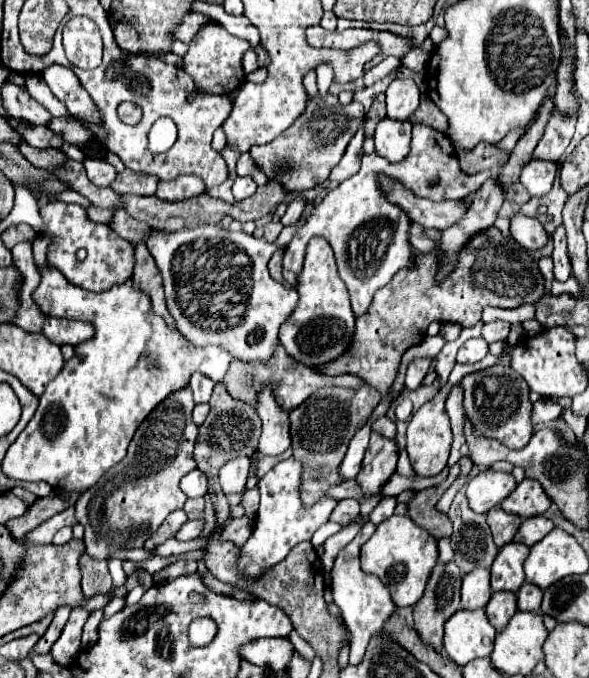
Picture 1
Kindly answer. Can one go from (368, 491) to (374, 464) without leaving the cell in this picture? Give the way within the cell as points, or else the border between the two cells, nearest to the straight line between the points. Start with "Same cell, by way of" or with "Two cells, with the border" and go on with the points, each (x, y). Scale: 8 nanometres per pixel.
Same cell, by way of (374, 476)

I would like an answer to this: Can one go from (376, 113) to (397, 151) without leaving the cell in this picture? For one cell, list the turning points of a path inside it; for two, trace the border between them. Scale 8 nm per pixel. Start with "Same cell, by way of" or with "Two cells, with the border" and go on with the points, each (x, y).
Two cells, with the border (374, 137), (374, 132), (377, 128), (377, 125), (379, 124), (379, 121), (382, 121), (383, 119), (385, 119), (385, 117), (387, 117)

